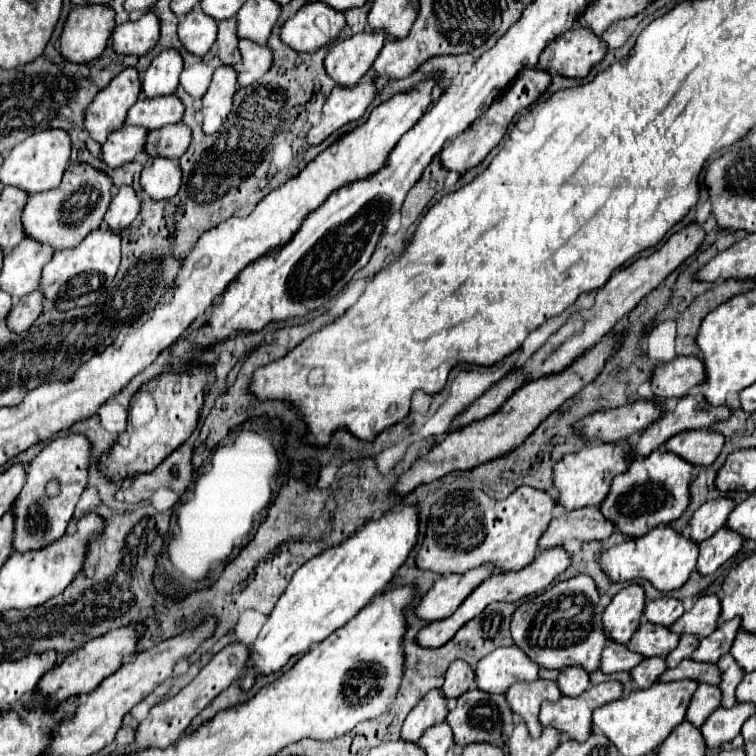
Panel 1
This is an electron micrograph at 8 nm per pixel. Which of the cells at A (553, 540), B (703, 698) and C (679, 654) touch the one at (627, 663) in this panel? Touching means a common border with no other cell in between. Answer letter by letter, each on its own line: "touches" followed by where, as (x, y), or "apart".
A: apart
B: apart
C: apart

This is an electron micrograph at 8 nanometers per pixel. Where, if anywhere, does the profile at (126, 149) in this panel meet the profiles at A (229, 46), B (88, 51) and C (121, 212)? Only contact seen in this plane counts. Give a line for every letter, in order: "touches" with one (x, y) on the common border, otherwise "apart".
A: apart
B: apart
C: apart

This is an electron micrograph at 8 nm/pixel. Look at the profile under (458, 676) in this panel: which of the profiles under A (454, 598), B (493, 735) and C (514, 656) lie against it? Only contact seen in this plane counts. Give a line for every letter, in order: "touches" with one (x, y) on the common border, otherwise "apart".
A: apart
B: touches (465, 691)
C: touches (475, 676)

